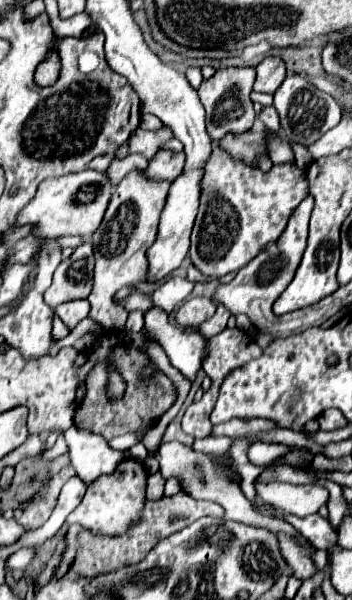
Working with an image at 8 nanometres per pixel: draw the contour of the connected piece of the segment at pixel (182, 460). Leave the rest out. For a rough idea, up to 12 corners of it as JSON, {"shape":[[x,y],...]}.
{"shape":[[180,442],[158,448],[160,474],[180,490],[224,508],[224,518],[300,534],[260,516],[210,456]]}

